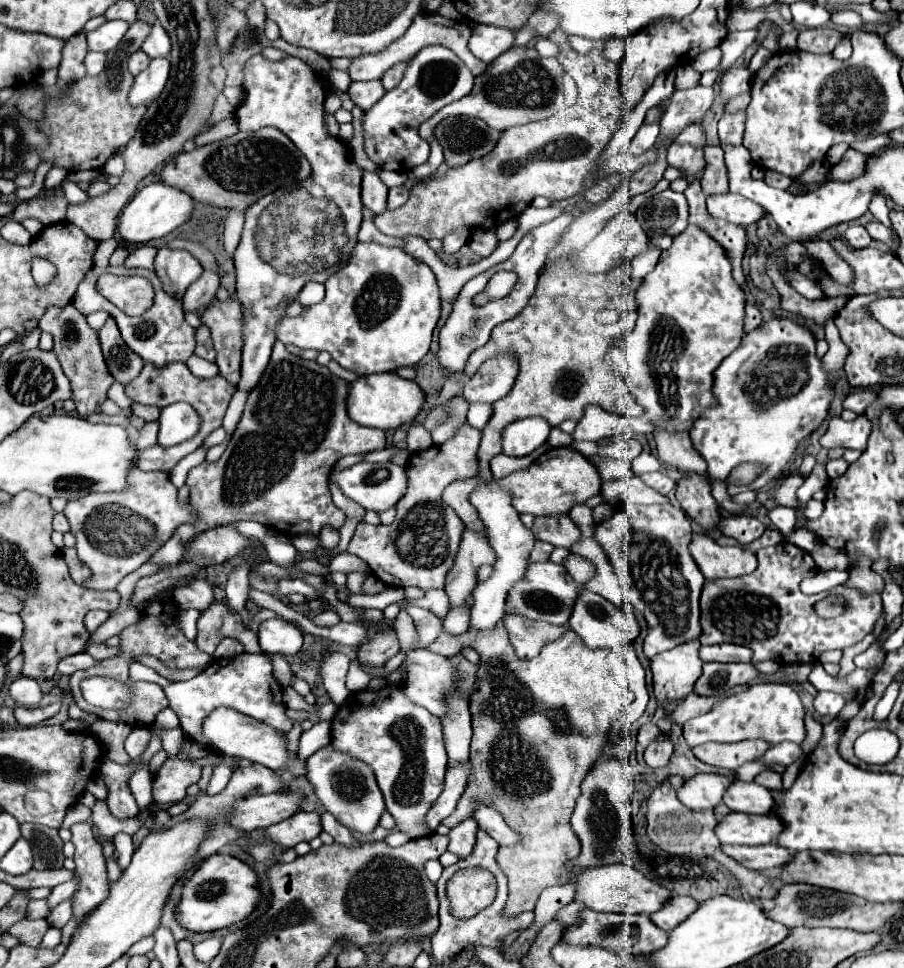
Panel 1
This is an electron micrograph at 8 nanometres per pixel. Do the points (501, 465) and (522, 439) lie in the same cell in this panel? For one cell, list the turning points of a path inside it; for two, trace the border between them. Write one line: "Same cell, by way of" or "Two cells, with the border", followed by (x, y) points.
Two cells, with the border (502, 452), (505, 455), (511, 457), (524, 457), (525, 455), (530, 455), (533, 451), (536, 451), (541, 445), (544, 445), (546, 442), (548, 442)

